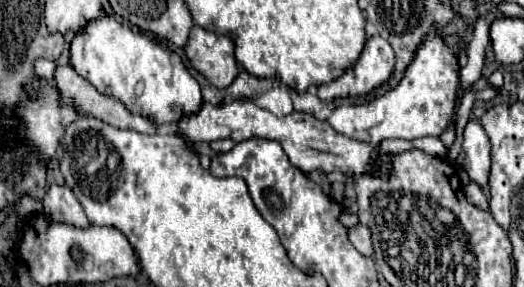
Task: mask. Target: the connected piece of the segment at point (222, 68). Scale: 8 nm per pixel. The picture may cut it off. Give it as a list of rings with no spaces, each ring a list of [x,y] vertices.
[[[195,25],[189,33],[185,55],[191,67],[197,69],[217,89],[229,87],[237,77],[233,41],[227,35],[213,33]]]

